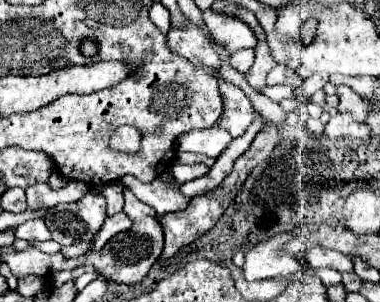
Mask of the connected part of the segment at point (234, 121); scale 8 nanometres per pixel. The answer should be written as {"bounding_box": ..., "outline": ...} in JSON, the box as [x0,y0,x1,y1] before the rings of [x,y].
{"bounding_box":[214,69,254,137],"outline":[[[214,69],[214,75],[218,79],[220,95],[222,95],[222,103],[224,103],[224,109],[222,109],[224,119],[220,119],[220,123],[224,123],[226,131],[230,131],[232,137],[238,137],[252,123],[254,109],[252,109],[250,101],[246,99],[246,95],[242,93],[242,89],[238,89],[236,85],[232,85],[228,81],[222,81],[218,69]]]}

